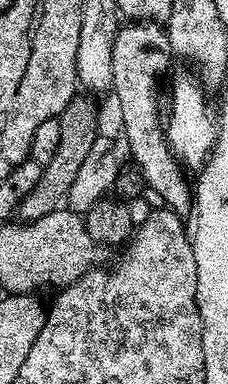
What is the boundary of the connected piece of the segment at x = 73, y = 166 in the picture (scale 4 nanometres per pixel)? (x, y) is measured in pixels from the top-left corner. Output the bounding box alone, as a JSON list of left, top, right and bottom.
[18,95,98,222]

